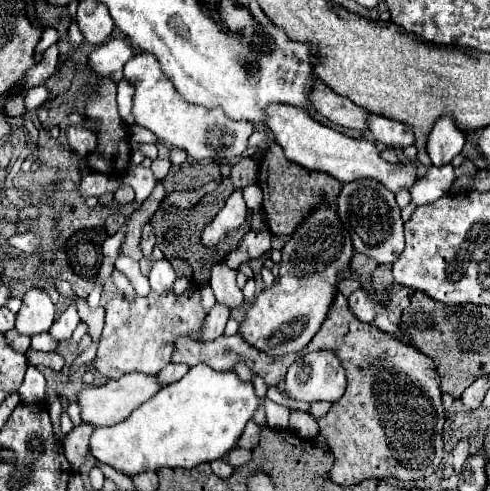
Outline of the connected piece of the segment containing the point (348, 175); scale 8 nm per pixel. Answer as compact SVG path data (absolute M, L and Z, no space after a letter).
M286 103L268 105L266 127L274 133L276 143L282 147L284 155L290 161L294 161L302 167L308 167L312 171L324 171L324 173L340 179L342 183L368 177L396 193L400 189L410 189L414 185L414 181L418 179L418 169L412 163L392 165L392 163L380 159L380 153L378 153L378 147L374 145L374 141L346 137L346 135L314 121L308 115L308 111L304 111L302 107L292 107Z

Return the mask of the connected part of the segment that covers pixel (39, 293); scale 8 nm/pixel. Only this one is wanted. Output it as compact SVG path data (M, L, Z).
M30 287L22 297L22 307L16 313L16 331L22 335L36 335L48 331L54 323L56 307L42 287Z

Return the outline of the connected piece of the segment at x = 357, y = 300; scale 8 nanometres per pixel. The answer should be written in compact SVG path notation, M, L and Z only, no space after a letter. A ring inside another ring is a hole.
M356 289L348 297L348 307L356 315L356 319L360 319L364 323L372 323L374 317L376 317L376 303L374 303L372 297L366 295L364 289Z

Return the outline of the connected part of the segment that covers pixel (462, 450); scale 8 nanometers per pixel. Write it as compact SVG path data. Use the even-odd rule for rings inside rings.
M464 437L464 439L460 439L460 441L454 445L454 449L452 449L452 467L454 467L456 475L460 475L460 471L462 471L462 463L464 463L464 461L468 459L468 455L470 455L468 447L470 447L468 437Z

